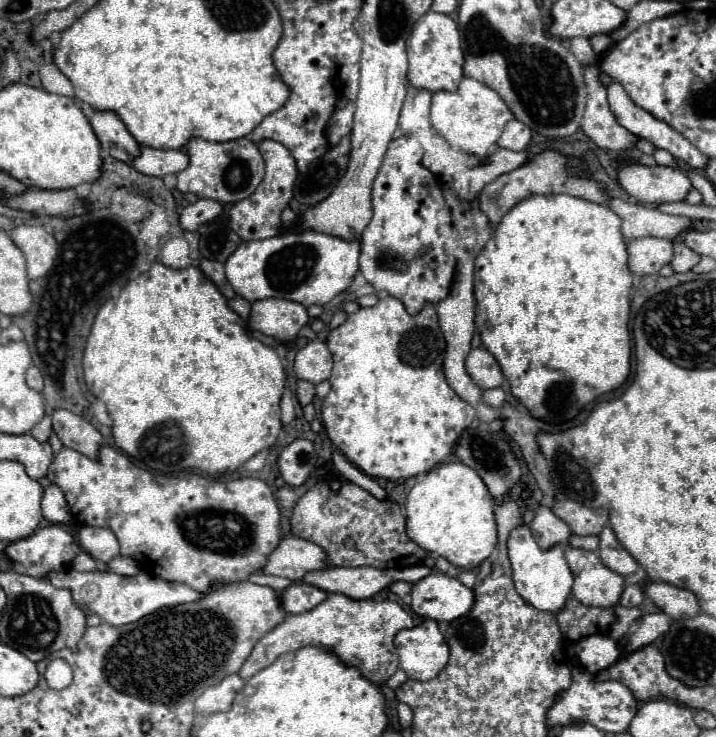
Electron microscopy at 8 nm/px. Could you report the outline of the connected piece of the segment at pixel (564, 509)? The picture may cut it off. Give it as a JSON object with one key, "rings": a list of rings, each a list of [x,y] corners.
{"rings":[[[556,501],[552,511],[570,527],[574,535],[598,535],[608,523],[606,509],[590,509],[576,501]]]}

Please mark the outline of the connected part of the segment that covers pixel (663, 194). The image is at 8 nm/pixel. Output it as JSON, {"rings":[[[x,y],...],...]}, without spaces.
{"rings":[[[622,163],[618,179],[628,195],[650,205],[680,203],[694,189],[684,169],[662,165],[644,167],[634,163]]]}

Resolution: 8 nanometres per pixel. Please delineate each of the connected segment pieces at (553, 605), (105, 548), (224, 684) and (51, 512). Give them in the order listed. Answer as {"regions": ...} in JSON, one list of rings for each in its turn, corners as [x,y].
{"regions":[[[[518,525],[512,529],[508,537],[508,559],[512,565],[512,577],[516,591],[524,601],[534,605],[540,611],[552,611],[562,609],[566,599],[570,597],[572,591],[572,571],[568,569],[568,563],[564,561],[564,545],[554,545],[550,549],[540,549],[538,543],[534,541],[530,527],[528,525]]],[[[82,527],[78,533],[78,541],[86,553],[90,553],[94,559],[100,559],[104,563],[108,563],[120,555],[118,539],[110,529]]],[[[234,673],[224,677],[218,685],[208,687],[194,703],[198,713],[220,713],[224,709],[230,709],[236,693],[244,687],[244,681]]],[[[50,485],[44,491],[42,498],[42,514],[50,523],[68,523],[72,519],[72,513],[68,509],[68,503],[64,501],[64,493],[58,485]]]]}

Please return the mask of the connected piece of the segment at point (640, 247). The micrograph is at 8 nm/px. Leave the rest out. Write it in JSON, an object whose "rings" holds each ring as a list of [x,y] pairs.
{"rings":[[[642,237],[640,241],[632,241],[628,245],[628,255],[630,255],[628,267],[632,273],[652,275],[672,261],[674,249],[670,239]]]}

